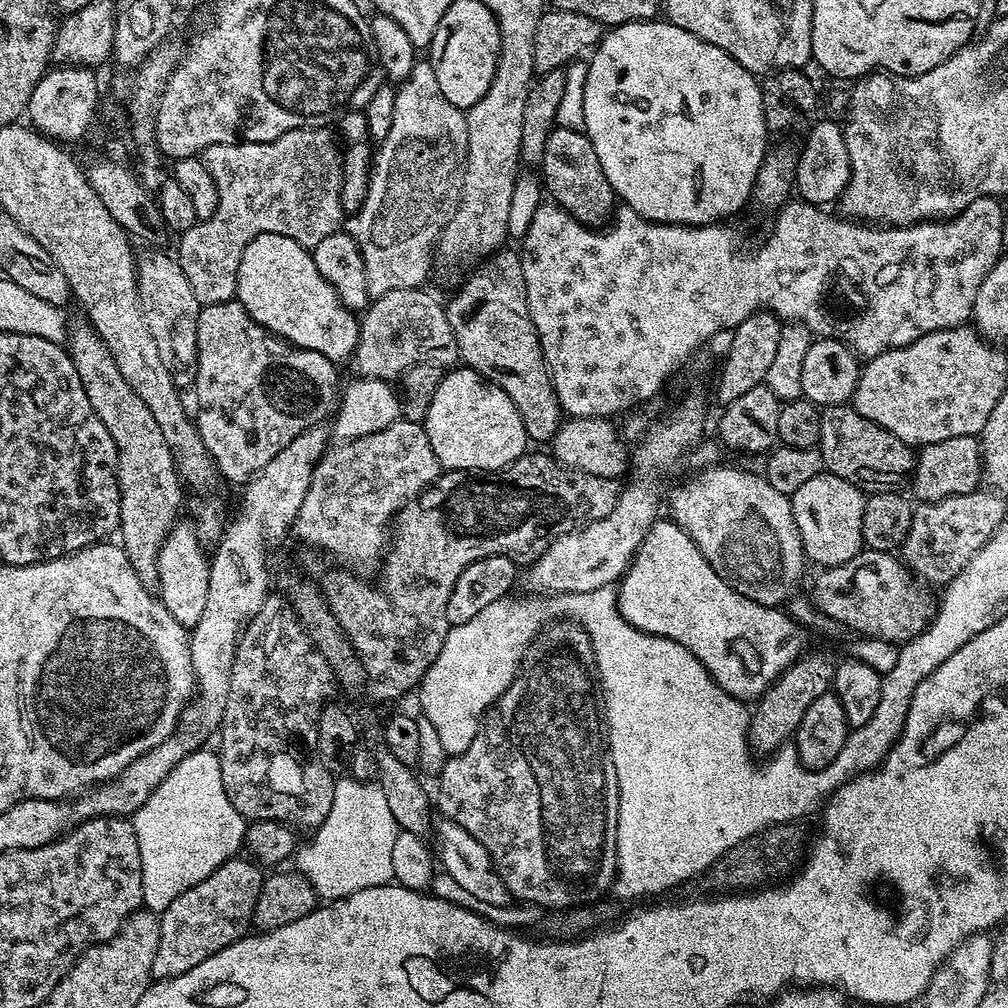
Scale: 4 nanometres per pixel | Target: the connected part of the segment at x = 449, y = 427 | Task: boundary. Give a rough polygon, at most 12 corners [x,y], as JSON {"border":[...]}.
{"border":[[445,371],[423,426],[444,470],[525,455],[506,390]]}

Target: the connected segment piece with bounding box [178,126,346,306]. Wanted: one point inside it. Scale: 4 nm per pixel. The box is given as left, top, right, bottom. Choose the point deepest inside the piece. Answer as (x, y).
(291, 186)

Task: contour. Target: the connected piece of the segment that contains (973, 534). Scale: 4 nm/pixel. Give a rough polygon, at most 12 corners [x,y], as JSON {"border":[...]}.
{"border":[[977,490],[917,503],[902,559],[950,584],[1006,518]]}

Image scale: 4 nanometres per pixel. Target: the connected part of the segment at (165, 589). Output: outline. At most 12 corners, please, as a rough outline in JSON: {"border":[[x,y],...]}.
{"border":[[188,522],[158,554],[158,599],[192,629],[210,590],[209,553]]}

